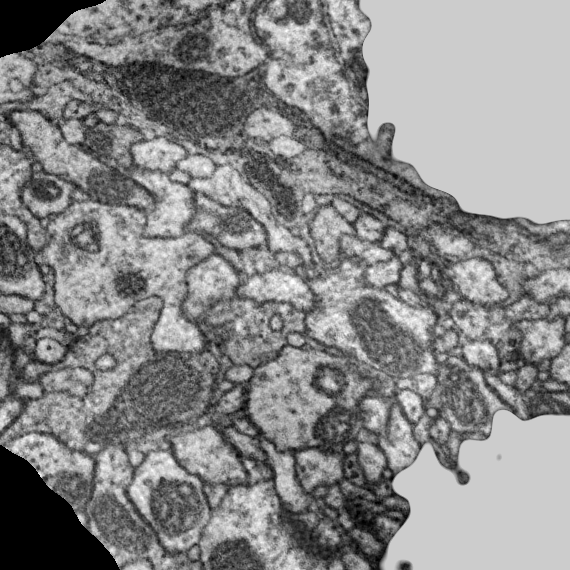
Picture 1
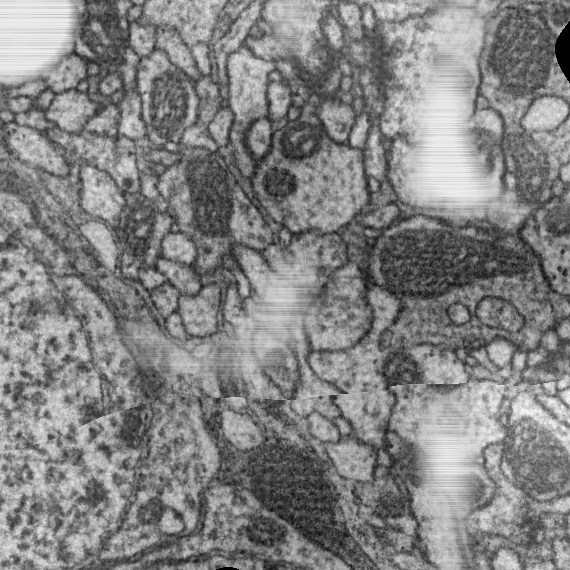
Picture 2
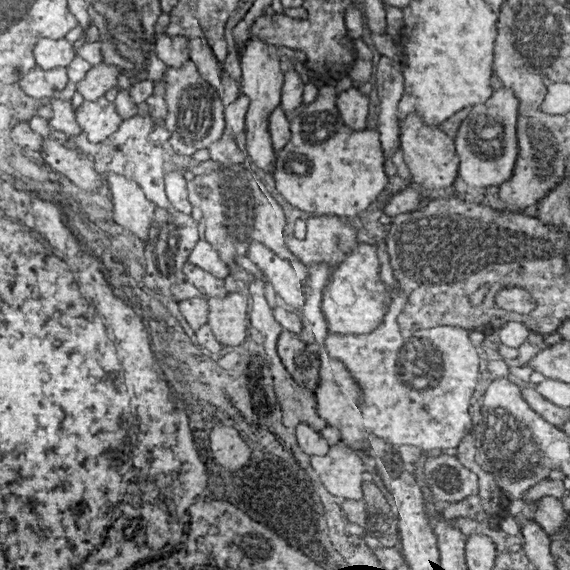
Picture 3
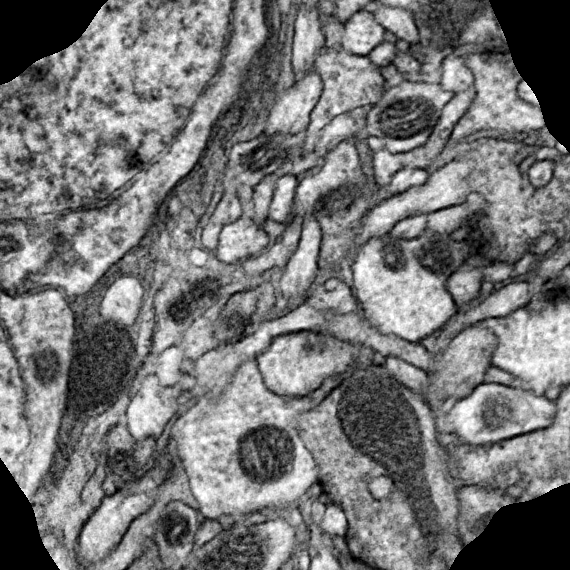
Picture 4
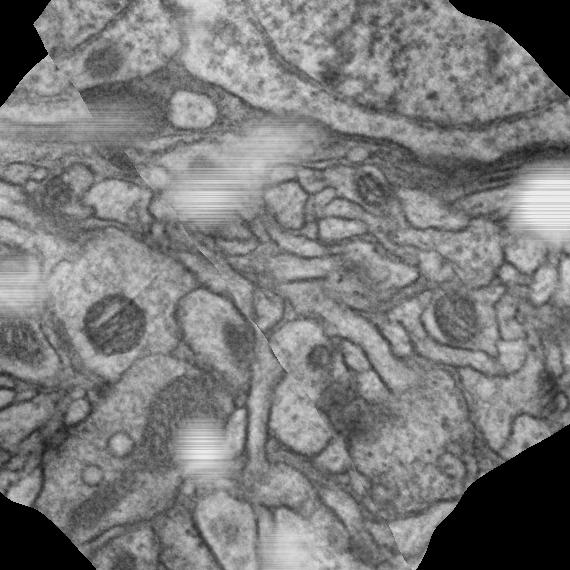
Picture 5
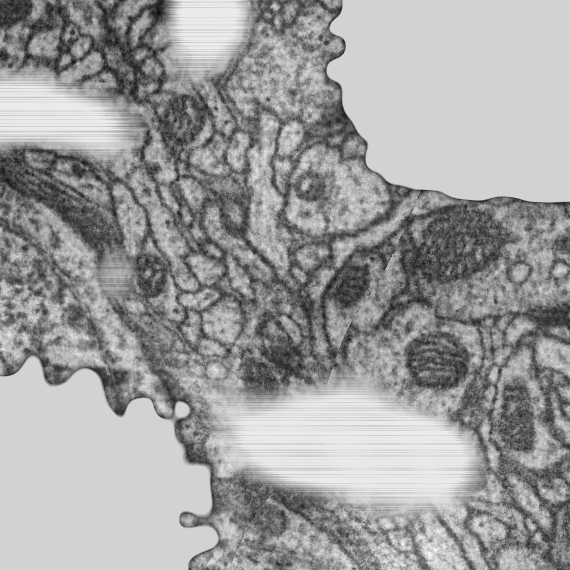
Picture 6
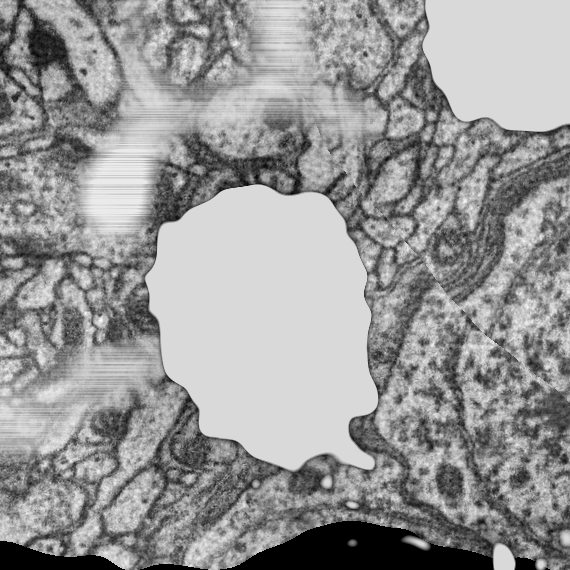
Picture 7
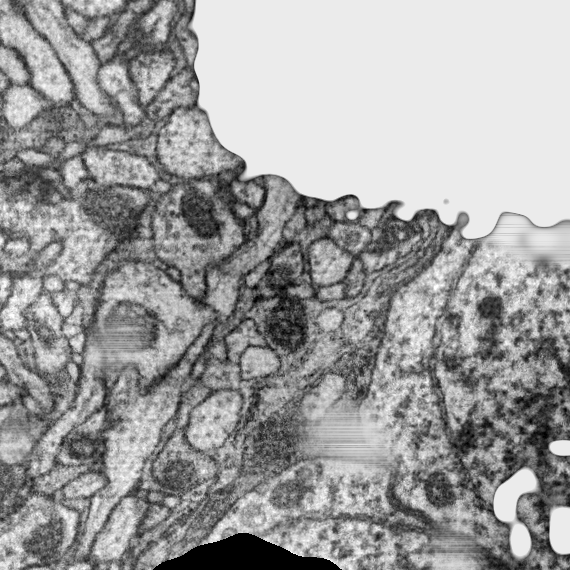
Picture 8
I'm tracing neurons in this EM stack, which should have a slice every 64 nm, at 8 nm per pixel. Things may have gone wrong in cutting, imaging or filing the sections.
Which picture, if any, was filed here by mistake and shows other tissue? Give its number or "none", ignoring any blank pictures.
none

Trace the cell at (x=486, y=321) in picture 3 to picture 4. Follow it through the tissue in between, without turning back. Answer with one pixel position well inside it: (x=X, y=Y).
(x=370, y=427)

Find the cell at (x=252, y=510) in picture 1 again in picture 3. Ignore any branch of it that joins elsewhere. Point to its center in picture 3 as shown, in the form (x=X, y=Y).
(x=449, y=37)

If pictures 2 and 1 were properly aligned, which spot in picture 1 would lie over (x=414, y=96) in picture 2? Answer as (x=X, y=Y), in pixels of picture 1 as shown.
(x=255, y=527)

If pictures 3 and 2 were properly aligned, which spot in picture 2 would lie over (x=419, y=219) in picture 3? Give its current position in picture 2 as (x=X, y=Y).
(x=404, y=234)

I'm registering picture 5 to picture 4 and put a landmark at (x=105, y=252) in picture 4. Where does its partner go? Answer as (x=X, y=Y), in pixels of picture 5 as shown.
(x=234, y=78)

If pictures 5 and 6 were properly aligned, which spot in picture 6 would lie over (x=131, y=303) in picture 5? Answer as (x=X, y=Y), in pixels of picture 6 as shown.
(x=409, y=365)

